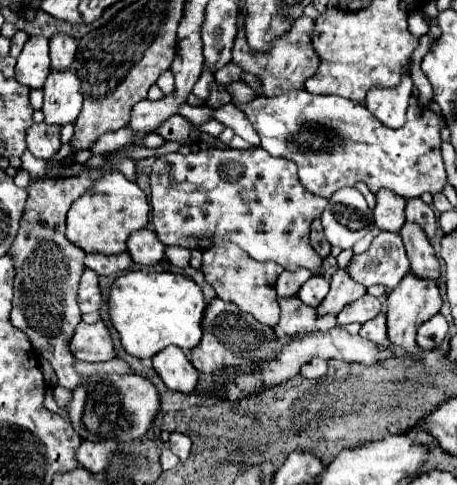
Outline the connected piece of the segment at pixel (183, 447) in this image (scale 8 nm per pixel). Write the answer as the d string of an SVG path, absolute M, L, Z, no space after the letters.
M173 432L171 434L171 440L169 440L169 448L173 450L173 454L179 456L181 462L185 462L191 454L191 448L193 448L193 442L189 436L185 434L179 434L179 432Z

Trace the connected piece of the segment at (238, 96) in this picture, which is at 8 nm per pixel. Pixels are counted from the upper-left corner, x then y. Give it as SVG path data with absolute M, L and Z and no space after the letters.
M240 81L227 85L226 90L231 95L233 102L246 103L258 95L256 91Z

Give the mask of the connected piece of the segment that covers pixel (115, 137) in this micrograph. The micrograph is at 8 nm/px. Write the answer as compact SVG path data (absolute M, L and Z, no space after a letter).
M125 126L121 130L115 130L115 132L103 134L89 150L95 156L103 156L103 154L109 154L109 152L115 152L115 150L123 148L127 142L131 142L131 128L129 126Z

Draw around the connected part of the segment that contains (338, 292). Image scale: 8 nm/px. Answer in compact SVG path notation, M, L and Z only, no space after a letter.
M339 268L331 278L331 290L325 296L325 300L317 306L317 314L339 314L339 310L357 298L361 298L367 292L367 288L359 282L355 282L347 270Z

